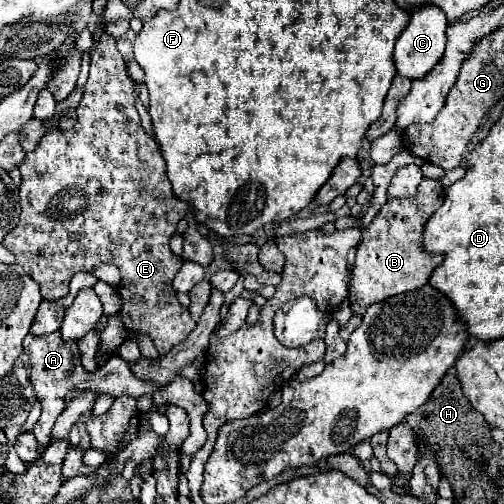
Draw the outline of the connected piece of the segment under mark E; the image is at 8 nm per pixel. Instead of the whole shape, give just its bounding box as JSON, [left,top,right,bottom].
[2,32,196,354]

